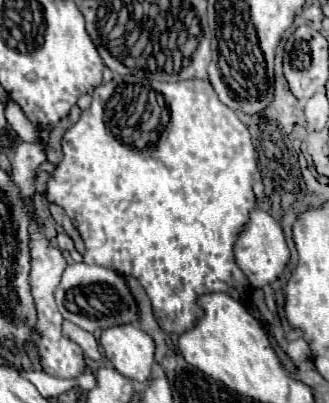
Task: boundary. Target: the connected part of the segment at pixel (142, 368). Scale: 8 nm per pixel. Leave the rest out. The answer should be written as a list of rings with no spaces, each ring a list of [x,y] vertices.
[[[121,324],[101,332],[105,356],[123,376],[145,382],[151,376],[155,344],[137,324]]]

